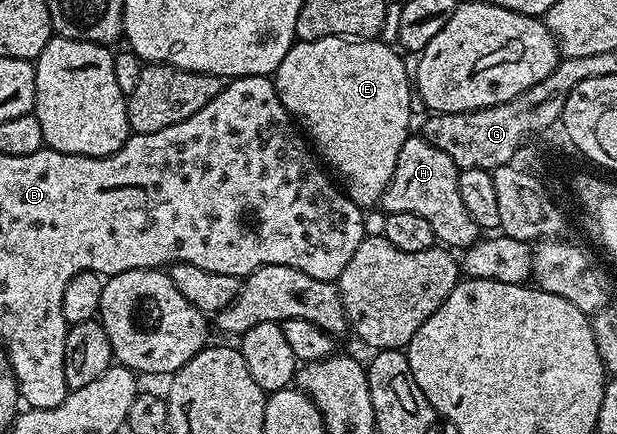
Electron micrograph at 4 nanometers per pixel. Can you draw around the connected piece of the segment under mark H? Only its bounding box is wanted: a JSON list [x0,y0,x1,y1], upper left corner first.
[380,133,480,249]

